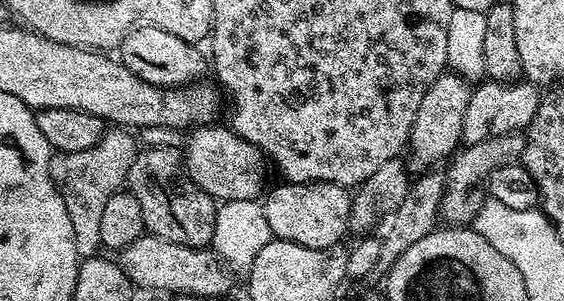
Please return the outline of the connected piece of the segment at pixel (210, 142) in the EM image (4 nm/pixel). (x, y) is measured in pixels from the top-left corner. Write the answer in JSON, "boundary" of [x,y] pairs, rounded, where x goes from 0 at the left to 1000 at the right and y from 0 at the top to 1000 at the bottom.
{"boundary":[[[369,412],[349,419],[337,435],[328,495],[332,581],[372,658],[390,674],[413,664],[454,664],[461,654],[459,615],[466,605],[470,515],[449,478],[410,435],[408,415]]]}

